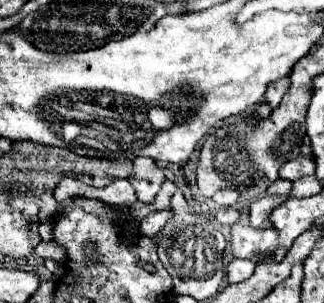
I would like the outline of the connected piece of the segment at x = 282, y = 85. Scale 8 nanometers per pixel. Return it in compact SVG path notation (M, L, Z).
M283 78L283 80L277 80L277 82L273 82L273 84L269 84L267 86L267 92L265 92L265 98L267 98L267 102L269 102L269 106L275 110L279 104L281 104L281 98L283 98L283 94L289 90L289 78Z

